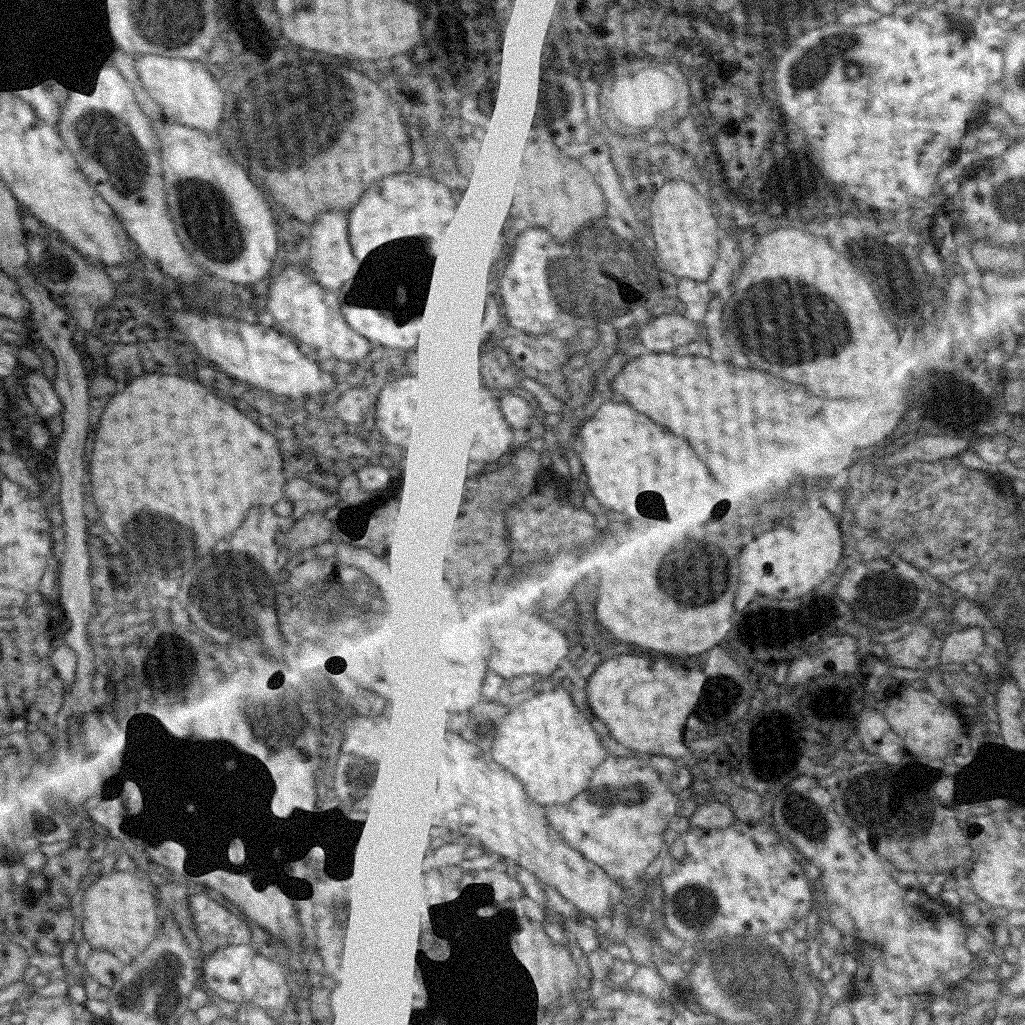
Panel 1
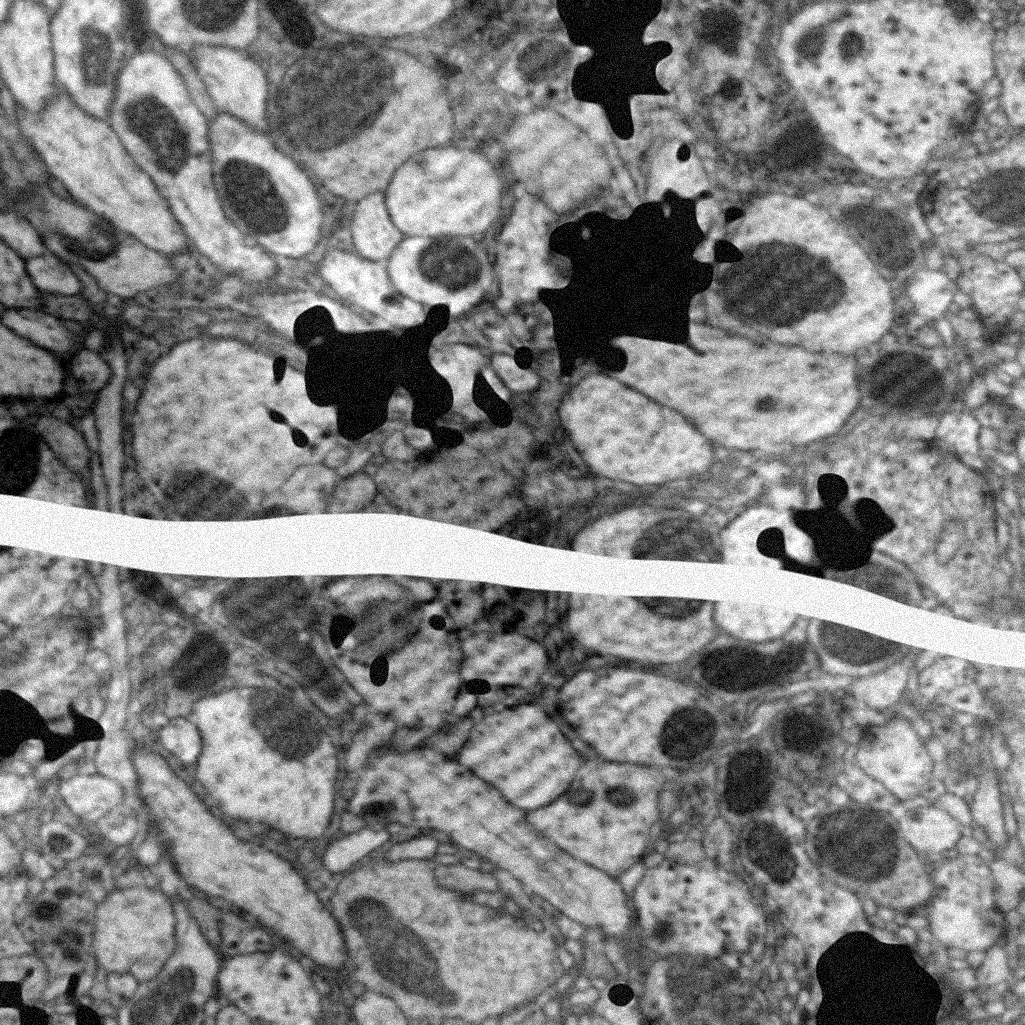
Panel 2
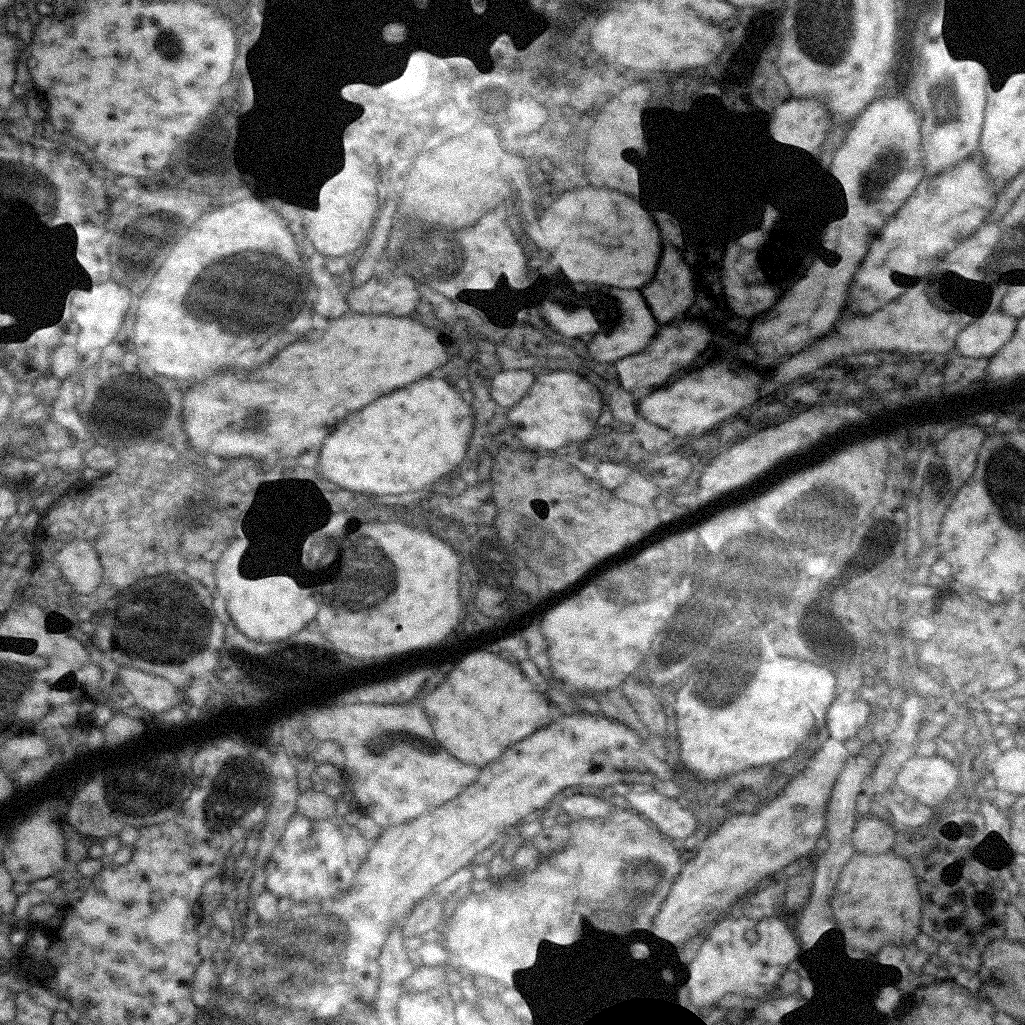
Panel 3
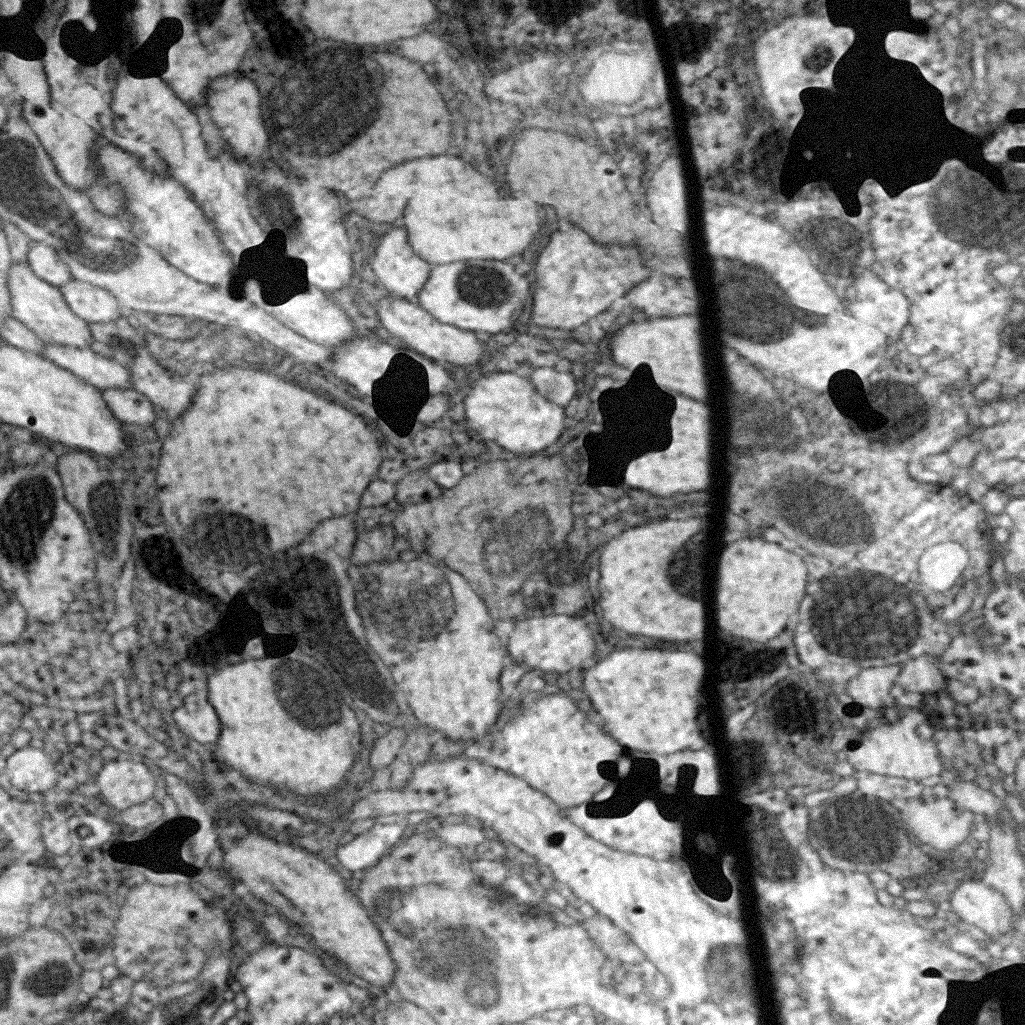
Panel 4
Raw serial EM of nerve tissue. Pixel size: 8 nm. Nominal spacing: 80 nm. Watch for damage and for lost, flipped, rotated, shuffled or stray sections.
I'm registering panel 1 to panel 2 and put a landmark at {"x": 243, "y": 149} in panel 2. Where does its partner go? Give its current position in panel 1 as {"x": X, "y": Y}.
{"x": 203, "y": 169}

